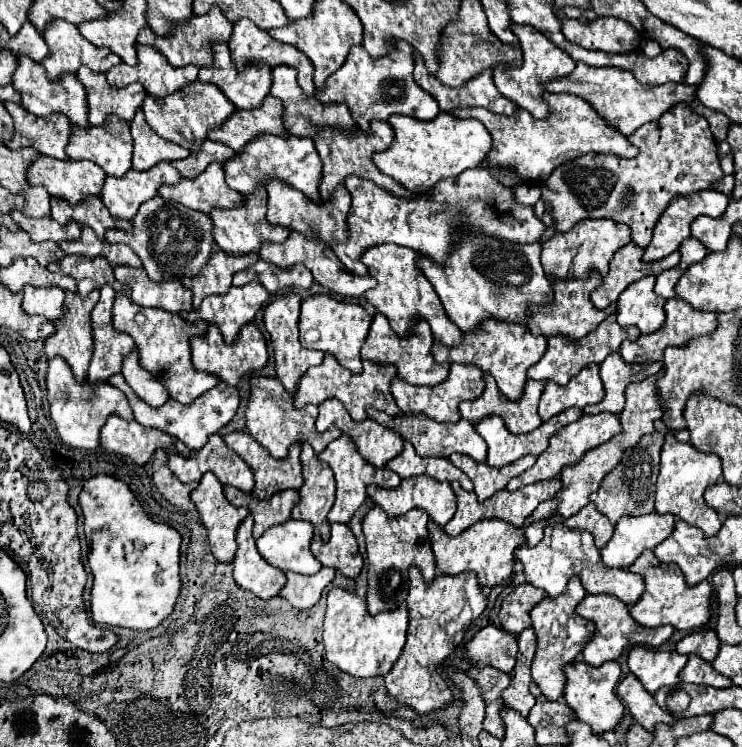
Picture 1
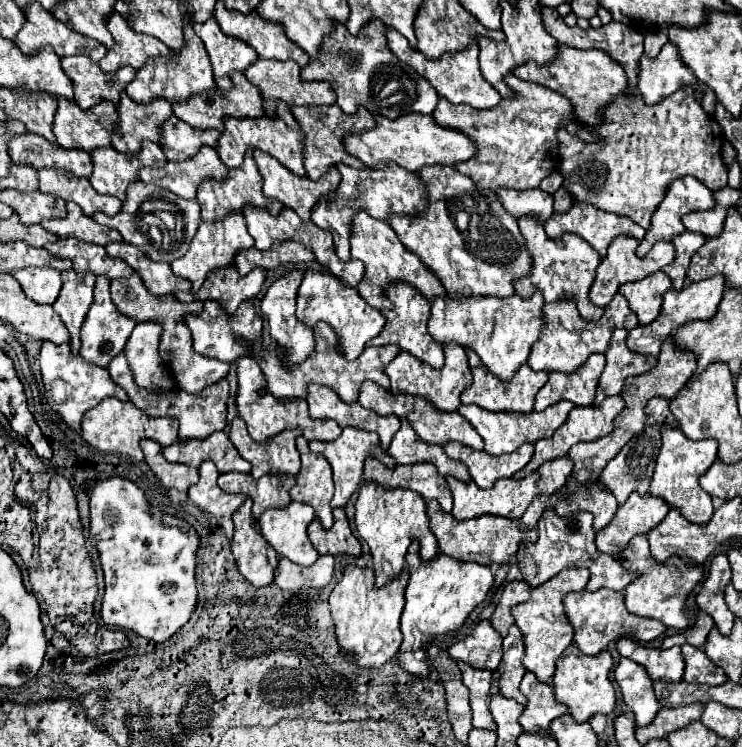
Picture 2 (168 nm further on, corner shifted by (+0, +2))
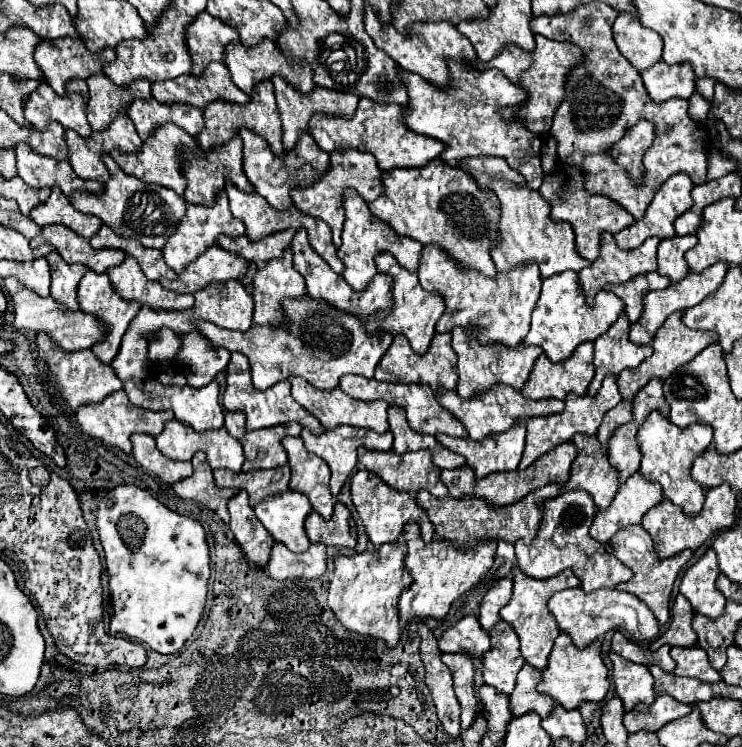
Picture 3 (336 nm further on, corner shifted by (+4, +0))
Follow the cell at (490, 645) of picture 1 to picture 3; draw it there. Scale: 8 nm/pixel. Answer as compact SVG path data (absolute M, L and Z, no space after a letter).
M468 615L444 631L438 645L442 653L466 653L470 657L482 657L490 649L490 635L480 627L476 617Z

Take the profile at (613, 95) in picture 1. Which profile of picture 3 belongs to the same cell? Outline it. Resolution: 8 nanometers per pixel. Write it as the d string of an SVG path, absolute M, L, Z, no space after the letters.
M536 35L536 51L534 53L526 53L526 51L510 45L510 49L504 49L504 53L500 53L498 57L494 57L488 63L478 61L478 59L474 61L474 65L478 69L498 69L512 83L520 83L528 91L528 101L524 103L524 109L504 109L504 117L518 115L526 121L528 129L532 129L534 133L540 133L540 135L548 135L552 117L554 117L556 109L560 107L562 99L566 97L568 73L574 69L574 65L578 67L582 63L584 63L584 55L582 55L580 47L576 47L572 43L552 41L542 35Z

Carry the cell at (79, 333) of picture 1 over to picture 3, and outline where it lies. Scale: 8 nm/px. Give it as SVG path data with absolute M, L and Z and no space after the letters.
M50 253L50 257L46 257L50 263L50 271L52 271L52 289L50 295L54 297L54 301L66 305L72 311L78 311L78 299L76 299L76 289L78 289L78 281L86 275L88 267L86 265L68 265L66 261L62 261L62 257L58 253Z

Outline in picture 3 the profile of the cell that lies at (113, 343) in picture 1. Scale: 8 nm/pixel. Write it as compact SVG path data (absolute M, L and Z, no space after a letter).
M88 271L84 277L82 277L82 281L80 281L80 285L78 285L78 303L80 303L80 309L84 311L84 313L90 313L90 315L94 315L102 325L104 325L104 341L100 341L100 343L96 343L94 347L92 347L92 353L102 361L102 363L110 363L114 357L116 357L116 353L118 353L118 347L120 347L120 341L122 341L122 335L124 335L124 331L128 329L128 325L130 325L130 321L134 319L134 315L138 313L138 305L134 305L134 301L122 301L112 289L110 289L110 279L108 279L108 275L98 275L98 273L92 273L92 271Z

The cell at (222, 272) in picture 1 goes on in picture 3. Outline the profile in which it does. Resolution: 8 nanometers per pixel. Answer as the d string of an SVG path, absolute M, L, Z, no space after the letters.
M222 193L222 197L218 197L218 205L214 205L214 209L202 209L202 205L190 205L186 207L186 217L182 219L182 225L178 225L178 231L174 233L174 237L170 237L170 241L166 243L166 249L162 249L164 253L164 261L166 265L180 275L192 261L196 261L206 249L210 249L212 245L218 243L220 235L228 235L228 237L242 237L244 235L244 225L242 221L238 221L236 217L232 217L230 213L230 205L228 205L228 197Z

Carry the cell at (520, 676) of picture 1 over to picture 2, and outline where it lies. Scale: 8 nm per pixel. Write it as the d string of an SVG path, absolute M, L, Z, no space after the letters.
M516 625L510 627L508 635L504 637L504 655L502 655L502 677L498 679L500 685L500 693L504 697L516 699L518 703L526 705L526 697L522 697L518 685L526 673L524 665L522 665L522 657L524 657L524 639L522 633Z

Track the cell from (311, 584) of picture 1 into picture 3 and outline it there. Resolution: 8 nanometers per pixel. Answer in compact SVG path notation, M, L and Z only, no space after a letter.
M274 543L266 571L272 579L320 579L326 573L326 547L310 545L306 553L290 553L284 545Z

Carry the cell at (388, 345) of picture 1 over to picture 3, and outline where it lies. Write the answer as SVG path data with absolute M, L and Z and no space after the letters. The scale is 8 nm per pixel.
M380 253L376 257L376 269L378 273L386 273L392 277L392 311L386 317L386 321L382 321L382 325L374 325L380 331L386 331L390 335L404 335L410 341L410 347L418 353L424 355L436 335L434 327L438 323L438 319L444 313L444 301L440 295L436 293L426 293L420 283L418 283L418 275L416 273L406 273L406 269L402 269L388 253Z

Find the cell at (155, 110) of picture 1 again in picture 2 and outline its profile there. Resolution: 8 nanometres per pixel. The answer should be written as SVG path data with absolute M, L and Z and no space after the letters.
M186 19L184 39L186 39L186 47L182 47L180 53L174 53L172 59L170 57L146 59L146 67L140 67L136 71L134 81L130 81L126 85L126 93L134 101L138 101L138 103L150 103L156 97L164 97L170 103L176 103L176 101L186 101L190 95L196 95L196 93L202 93L202 91L210 91L210 89L216 87L214 77L212 77L210 59L206 55L206 49L202 47L198 35L194 35L192 19Z

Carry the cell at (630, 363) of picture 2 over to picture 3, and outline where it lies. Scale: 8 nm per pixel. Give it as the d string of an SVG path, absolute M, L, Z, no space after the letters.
M618 317L618 321L602 335L598 341L594 341L594 365L596 375L588 387L588 395L596 395L600 389L600 383L606 375L618 377L624 369L638 367L646 357L650 357L652 347L650 345L634 345L628 339L630 321L624 317Z

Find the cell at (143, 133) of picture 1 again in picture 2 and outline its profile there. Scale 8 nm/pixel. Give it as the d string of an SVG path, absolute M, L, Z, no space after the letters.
M124 91L116 105L118 127L112 135L112 147L120 153L136 153L140 141L148 139L158 143L160 125L172 115L172 103L166 99L154 99L154 103L134 103Z

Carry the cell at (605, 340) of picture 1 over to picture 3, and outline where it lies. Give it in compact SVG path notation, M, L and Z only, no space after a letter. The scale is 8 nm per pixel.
M560 273L548 279L542 279L542 293L540 299L532 311L532 327L528 335L524 337L524 345L538 345L544 349L546 357L552 363L562 363L572 357L578 345L586 341L596 341L600 335L604 335L610 325L624 313L622 299L618 299L614 293L602 291L596 297L596 305L588 307L584 303L584 293L578 283L576 273Z

